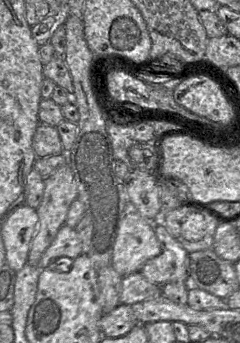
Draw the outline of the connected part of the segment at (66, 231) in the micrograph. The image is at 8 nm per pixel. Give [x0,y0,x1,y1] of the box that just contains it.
[39,224,85,268]

